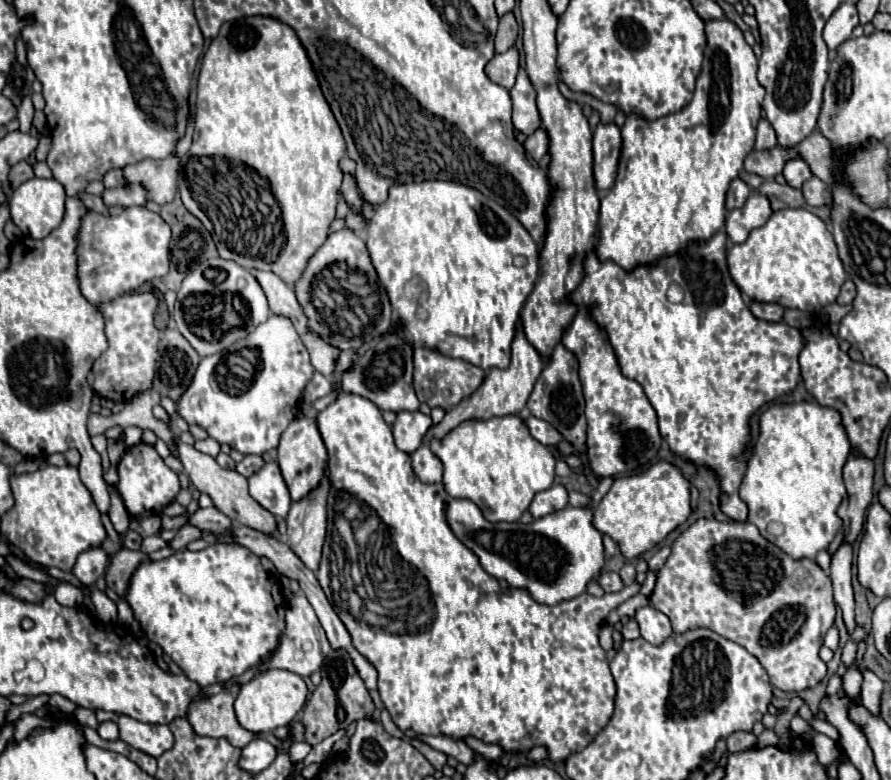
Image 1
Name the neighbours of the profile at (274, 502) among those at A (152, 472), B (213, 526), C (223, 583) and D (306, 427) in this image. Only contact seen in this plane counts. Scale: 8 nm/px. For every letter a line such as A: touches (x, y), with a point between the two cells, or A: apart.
A: apart
B: apart
C: apart
D: touches (284, 481)

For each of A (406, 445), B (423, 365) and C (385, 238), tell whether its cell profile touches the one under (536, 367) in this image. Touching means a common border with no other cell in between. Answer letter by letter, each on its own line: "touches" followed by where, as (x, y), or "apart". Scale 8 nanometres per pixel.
A: touches (426, 433)
B: touches (471, 394)
C: touches (510, 352)

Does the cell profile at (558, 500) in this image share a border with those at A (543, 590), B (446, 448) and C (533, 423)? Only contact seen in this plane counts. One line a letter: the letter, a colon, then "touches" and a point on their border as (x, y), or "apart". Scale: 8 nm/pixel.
A: touches (551, 512)
B: touches (540, 491)
C: apart

